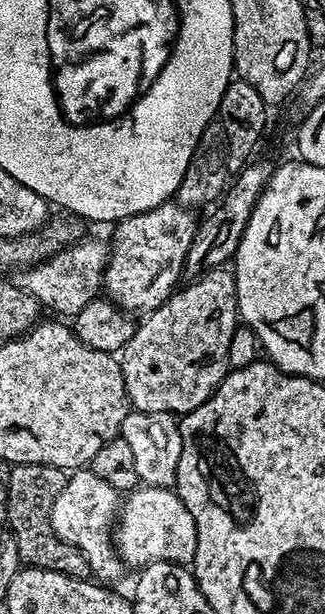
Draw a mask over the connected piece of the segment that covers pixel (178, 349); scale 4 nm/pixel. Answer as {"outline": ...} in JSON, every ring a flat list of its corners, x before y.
{"outline":[[228,268,208,269,202,273,200,277,190,280,189,285,182,284,172,295,167,298,163,304,157,309,152,309,150,313,144,314,140,318,139,324,134,328,131,339,127,339,127,343,122,347,119,354,121,362,121,370,123,371,123,383,125,384,125,394,129,397,129,404,139,411,167,411,174,415,184,415,195,411,195,407,199,407,214,393,219,387,219,383,225,378,229,372,228,363,228,347,231,344,231,337,235,334,239,326,239,314,237,312,237,278,232,272,228,273]]}

